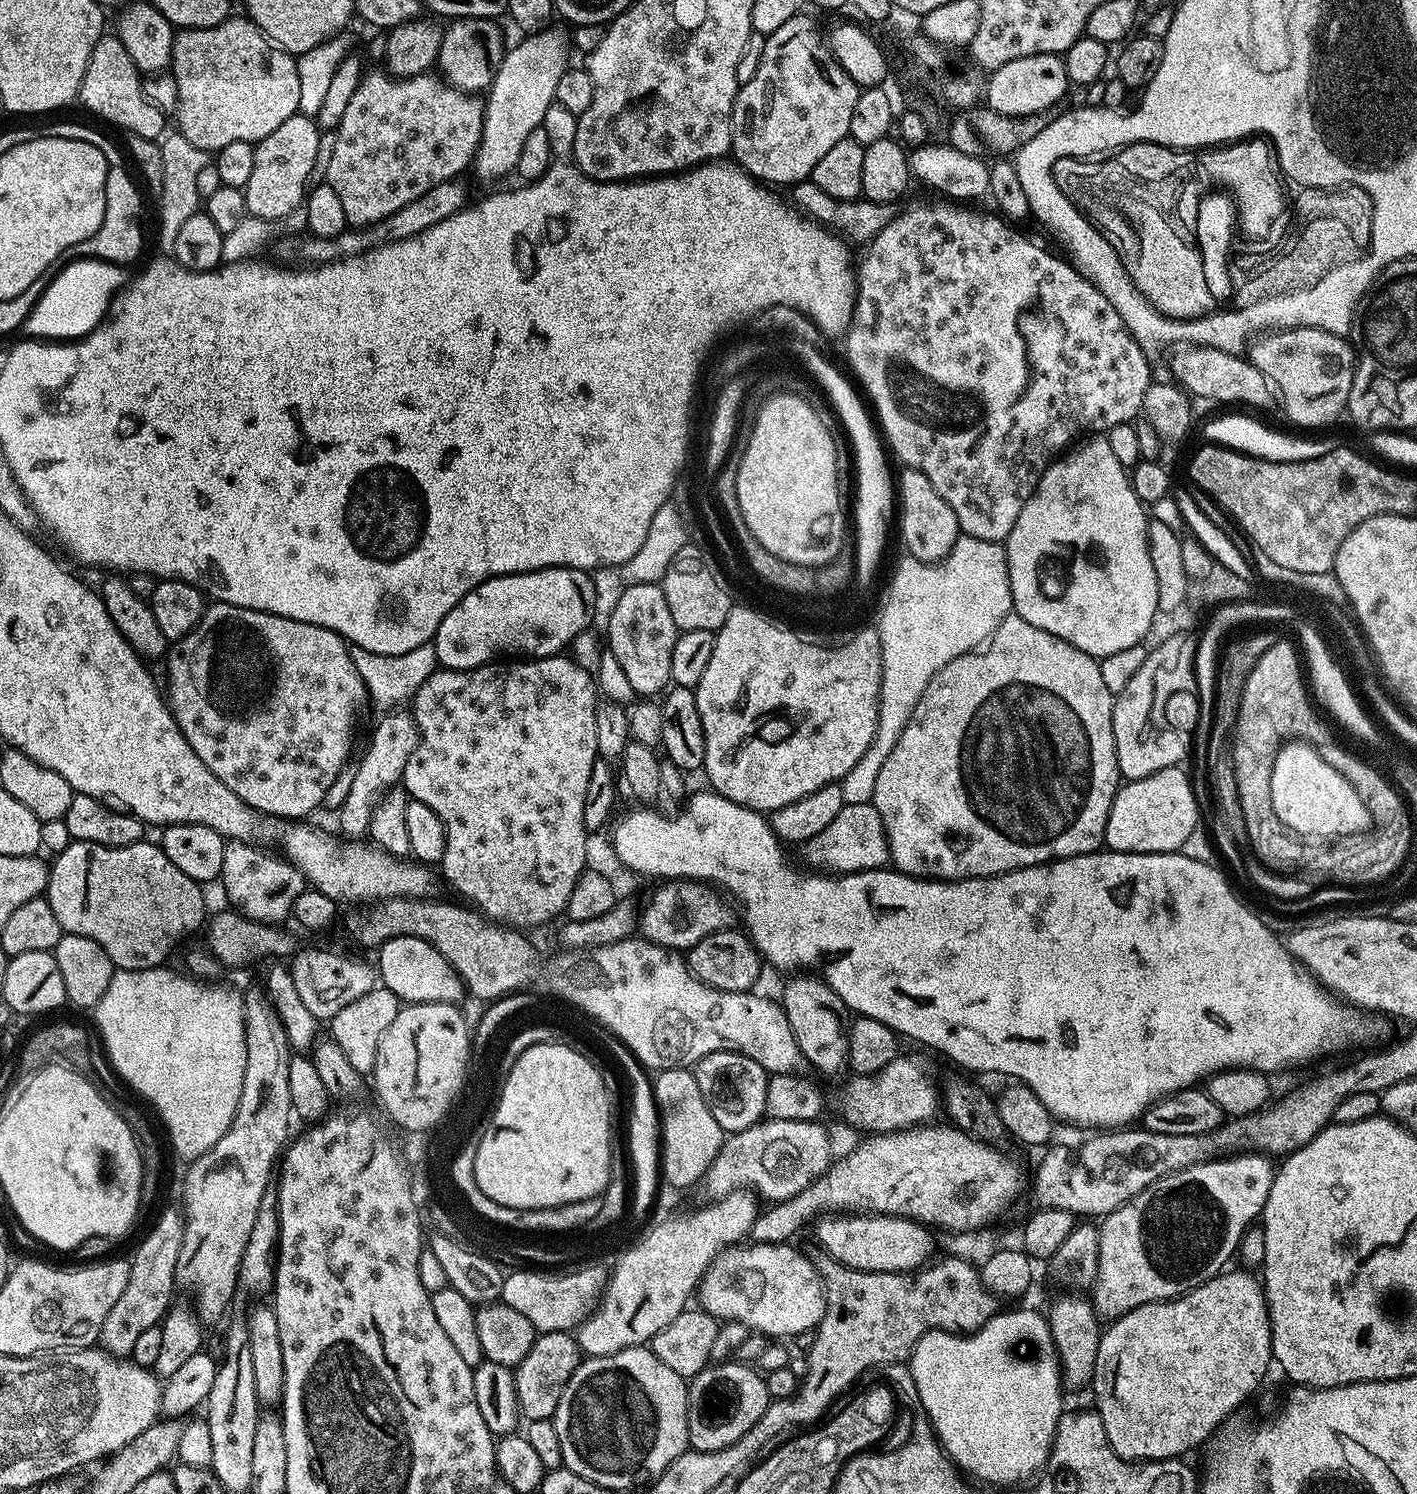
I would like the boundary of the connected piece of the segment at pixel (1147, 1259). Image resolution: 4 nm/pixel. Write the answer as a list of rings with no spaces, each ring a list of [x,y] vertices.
[[[1263,1154],[1217,1158],[1156,1180],[1121,1208],[1103,1217],[1098,1224],[1100,1241],[1096,1283],[1090,1292],[1097,1317],[1125,1316],[1138,1306],[1159,1300],[1175,1300],[1225,1271],[1229,1267],[1228,1259],[1237,1255],[1241,1241],[1249,1231],[1248,1223],[1263,1213],[1273,1175],[1273,1161]]]

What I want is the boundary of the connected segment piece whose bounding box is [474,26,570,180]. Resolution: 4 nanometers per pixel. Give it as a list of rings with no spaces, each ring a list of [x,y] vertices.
[[[553,26],[525,35],[521,44],[507,49],[500,65],[496,67],[486,95],[484,134],[480,139],[480,149],[476,152],[474,168],[484,176],[496,180],[499,176],[515,173],[518,154],[526,143],[526,134],[541,127],[546,118],[546,110],[556,98],[558,81],[570,67],[570,36],[559,32]]]

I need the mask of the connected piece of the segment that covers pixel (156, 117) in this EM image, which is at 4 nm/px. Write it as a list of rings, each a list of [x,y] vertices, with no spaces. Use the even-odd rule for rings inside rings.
[[[105,34],[94,46],[86,74],[78,97],[96,116],[101,116],[108,124],[121,128],[124,134],[138,134],[138,138],[159,141],[165,135],[165,113],[160,111],[142,90],[142,72],[137,68],[134,58],[126,51],[126,46],[115,34]]]

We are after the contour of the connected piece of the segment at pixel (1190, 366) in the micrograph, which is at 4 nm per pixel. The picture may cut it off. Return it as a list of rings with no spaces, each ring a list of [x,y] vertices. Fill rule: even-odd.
[[[1190,346],[1186,352],[1180,352],[1172,362],[1172,368],[1188,383],[1187,391],[1193,397],[1201,396],[1204,400],[1217,400],[1220,404],[1249,404],[1260,408],[1268,400],[1269,381],[1262,370],[1253,366],[1251,359],[1243,355],[1223,352],[1217,348]]]

